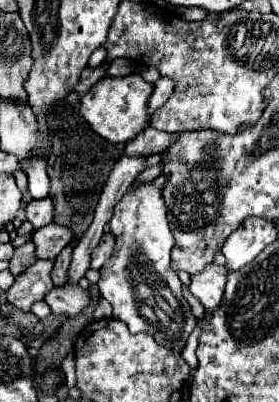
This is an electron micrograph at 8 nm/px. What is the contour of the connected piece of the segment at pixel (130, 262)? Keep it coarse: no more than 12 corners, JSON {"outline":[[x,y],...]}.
{"outline":[[131,187],[101,297],[131,333],[183,351],[197,319],[169,265],[161,189]]}

